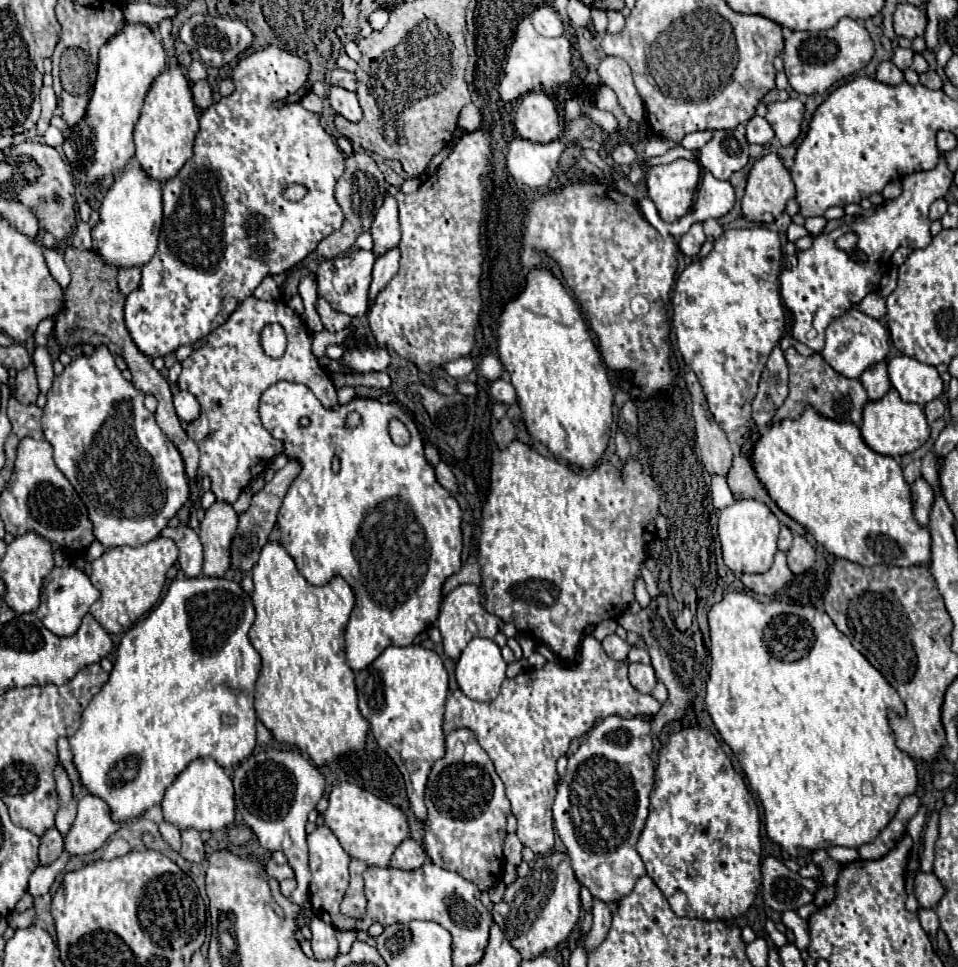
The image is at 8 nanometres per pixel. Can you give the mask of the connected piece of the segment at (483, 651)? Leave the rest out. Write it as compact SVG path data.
M474 637L456 661L456 681L464 695L476 701L494 701L506 679L506 661L492 639Z

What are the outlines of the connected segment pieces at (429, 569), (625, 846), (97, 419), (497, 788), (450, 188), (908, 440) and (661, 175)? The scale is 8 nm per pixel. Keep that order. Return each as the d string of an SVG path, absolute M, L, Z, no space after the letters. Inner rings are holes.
M280 381L280 383L268 387L262 393L262 399L260 399L260 419L262 419L262 425L266 427L266 431L274 439L280 439L284 443L282 455L288 457L290 461L296 459L300 463L300 467L302 467L302 471L298 473L298 477L288 487L288 491L284 495L284 501L282 501L282 507L278 511L280 543L290 553L290 557L294 559L298 571L304 575L304 579L310 585L320 587L320 585L326 585L328 581L332 581L334 577L342 577L352 587L352 593L356 597L354 611L352 611L350 621L346 625L346 659L348 659L348 665L358 673L358 671L366 669L388 645L396 645L396 647L408 647L408 645L412 645L414 639L422 631L426 631L428 627L432 627L434 621L436 621L436 617L438 617L442 583L450 575L454 575L456 571L460 571L460 567L462 567L462 563L460 563L460 555L462 555L462 511L460 511L456 499L436 481L434 467L424 457L424 439L422 439L422 433L418 431L412 415L400 403L380 403L380 401L370 399L370 397L354 397L350 403L340 405L338 409L326 409L324 405L320 405L320 401L316 399L316 395L306 385ZM350 413L358 413L360 415L360 425L356 425L356 427L348 427L346 425L346 419L348 419ZM302 417L310 419L310 427L300 427L298 421ZM392 417L398 417L408 427L408 431L412 435L412 439L410 439L410 443L406 447L394 445L392 439L390 439L390 435L388 435L388 421Z
M610 715L606 719L602 719L600 723L596 723L592 727L592 731L588 733L588 737L580 743L578 751L574 755L568 757L568 767L566 767L566 773L558 785L558 793L556 793L556 801L554 801L554 825L556 825L556 831L562 839L562 843L566 845L566 853L572 861L572 869L576 871L576 877L578 881L590 889L592 897L596 899L602 899L606 903L612 903L612 901L620 901L624 895L628 895L636 881L646 875L646 869L644 869L644 863L640 859L640 855L636 853L636 839L644 827L644 821L648 817L648 795L652 791L652 773L654 773L654 763L650 759L652 755L652 735L650 735L650 721L648 719L642 719L642 717L630 717L630 719L624 719L620 715Z
M96 345L92 355L78 357L54 379L42 417L44 439L54 447L54 461L88 509L94 537L104 547L140 547L160 537L162 529L186 503L190 489L184 459L158 427L154 413L144 407L144 395L122 377L106 345Z
M458 727L448 733L446 755L434 763L428 775L424 801L428 809L428 817L424 821L424 849L432 863L454 873L458 871L480 891L488 891L492 885L502 881L502 847L510 801L490 757L478 745L468 727ZM456 743L464 745L462 761L454 761L452 749Z
M466 133L416 193L396 193L402 231L400 271L370 301L368 325L380 345L394 349L426 373L446 361L466 357L474 345L474 327L482 307L482 177L492 171L490 155L488 133Z
M890 389L880 401L868 401L862 415L864 415L864 421L860 427L862 439L872 451L880 455L898 457L898 455L912 453L920 449L930 437L930 425L924 417L922 407L916 403L904 403L896 393L896 389Z
M678 159L668 165L656 165L648 173L648 197L654 201L664 221L678 221L692 207L698 187L700 167L696 161Z

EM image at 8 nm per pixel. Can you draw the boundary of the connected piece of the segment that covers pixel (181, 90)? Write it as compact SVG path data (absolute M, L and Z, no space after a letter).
M180 65L166 67L154 79L144 99L140 121L134 127L136 161L150 177L158 181L172 179L180 171L180 167L192 157L192 145L196 133L198 133L198 113L192 103L190 83Z

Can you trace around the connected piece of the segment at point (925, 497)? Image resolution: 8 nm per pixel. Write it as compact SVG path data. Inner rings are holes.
M922 477L912 483L912 501L914 501L914 517L916 517L918 525L928 527L932 503L934 503L934 493Z

